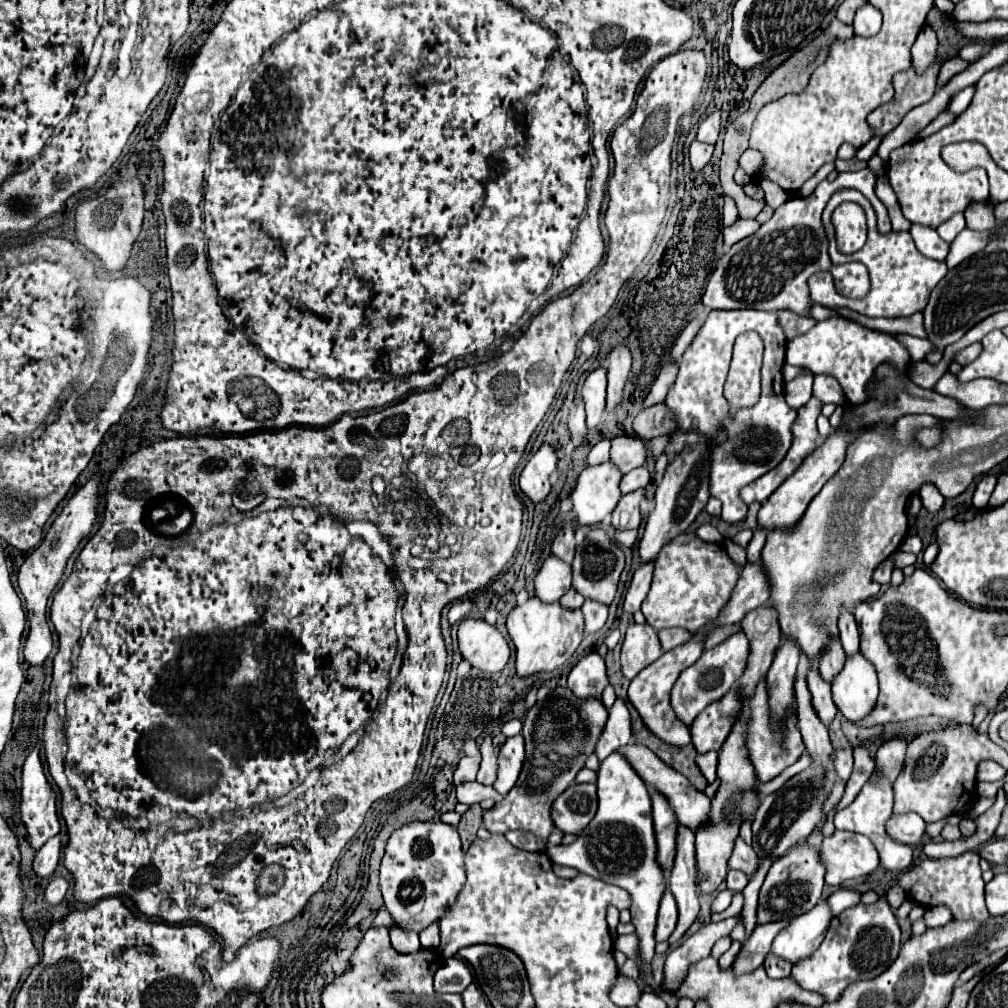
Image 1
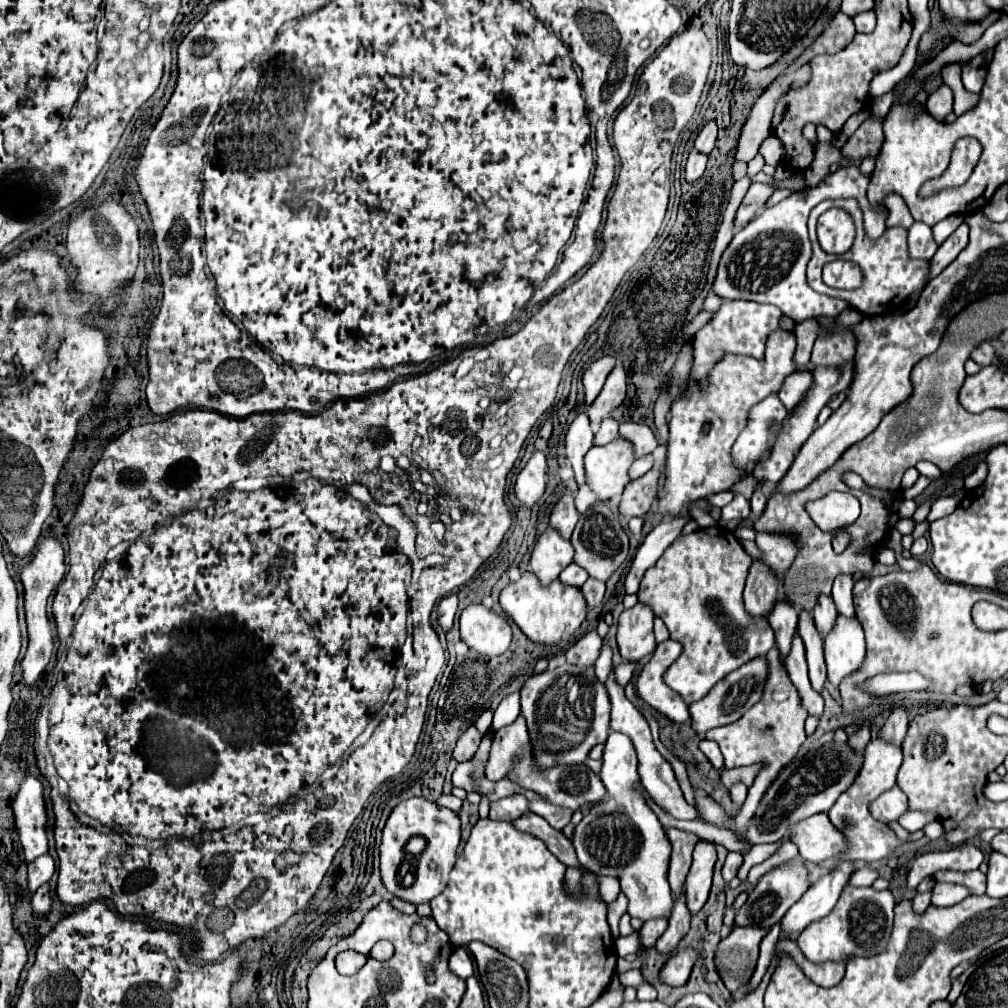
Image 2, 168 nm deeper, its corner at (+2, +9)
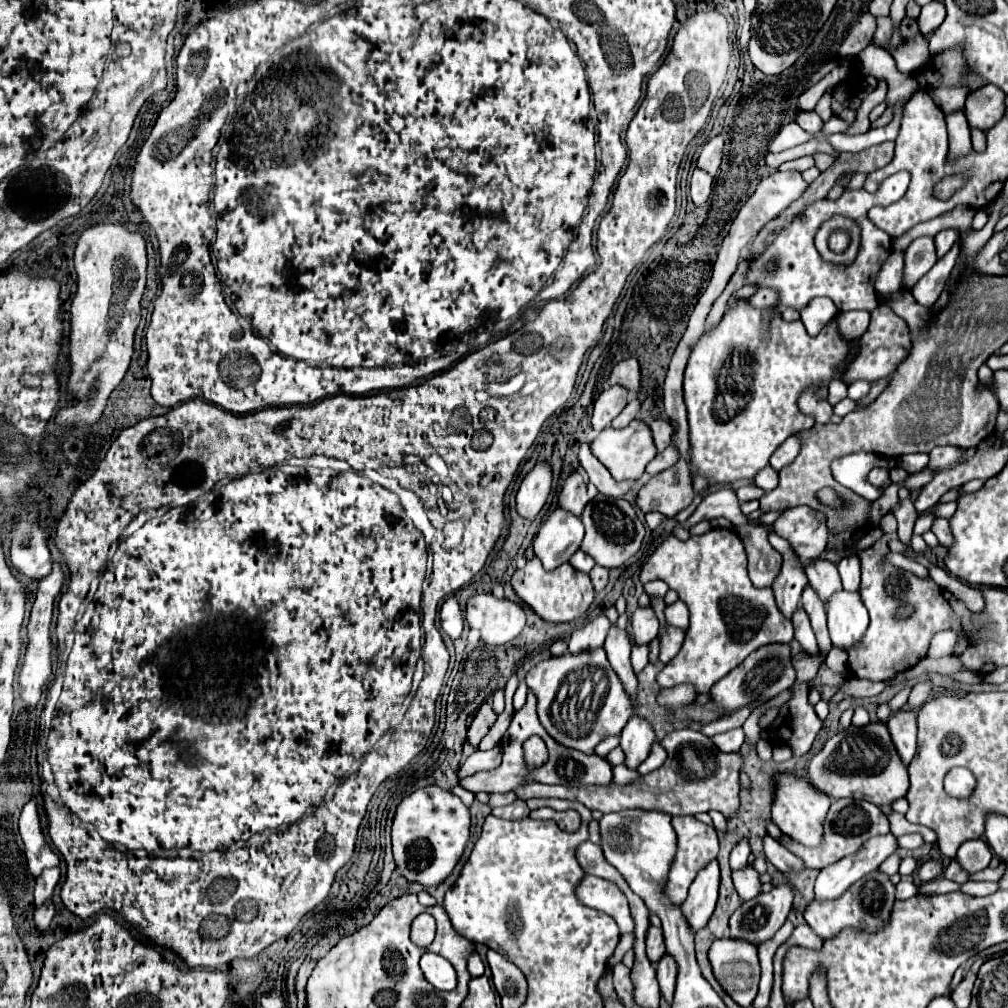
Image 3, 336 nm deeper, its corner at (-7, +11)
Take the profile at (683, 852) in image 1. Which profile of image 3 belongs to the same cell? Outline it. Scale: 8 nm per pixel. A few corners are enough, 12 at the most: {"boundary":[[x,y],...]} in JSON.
{"boundary":[[665,954],[657,964],[657,980],[667,1002],[673,1000],[677,962]]}

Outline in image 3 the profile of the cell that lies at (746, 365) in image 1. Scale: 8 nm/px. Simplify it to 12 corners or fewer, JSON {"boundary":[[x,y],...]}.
{"boundary":[[739,304],[685,368],[691,470],[753,480],[805,386],[847,364],[835,320]]}

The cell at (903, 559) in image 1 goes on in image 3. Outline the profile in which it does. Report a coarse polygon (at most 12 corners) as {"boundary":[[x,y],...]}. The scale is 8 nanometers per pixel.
{"boundary":[[935,518],[931,532],[943,546],[951,544],[951,530],[945,518]]}

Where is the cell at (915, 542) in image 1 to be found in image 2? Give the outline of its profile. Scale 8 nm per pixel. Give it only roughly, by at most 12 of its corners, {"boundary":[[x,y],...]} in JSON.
{"boundary":[[959,491],[940,497],[931,506],[928,524],[951,514],[958,506]]}

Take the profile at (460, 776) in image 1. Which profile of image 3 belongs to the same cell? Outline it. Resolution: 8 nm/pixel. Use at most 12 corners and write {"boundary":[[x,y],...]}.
{"boundary":[[491,704],[479,708],[473,718],[467,740],[477,748],[491,730],[497,714]]}

